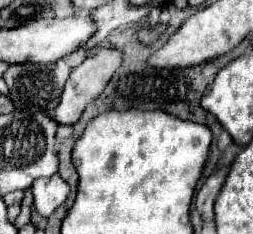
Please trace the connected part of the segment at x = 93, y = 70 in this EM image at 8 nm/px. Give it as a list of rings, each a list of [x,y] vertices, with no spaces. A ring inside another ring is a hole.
[[[100,48],[71,71],[63,87],[61,101],[51,113],[53,121],[59,125],[73,125],[79,121],[83,109],[103,93],[117,70],[118,52],[122,51]]]

